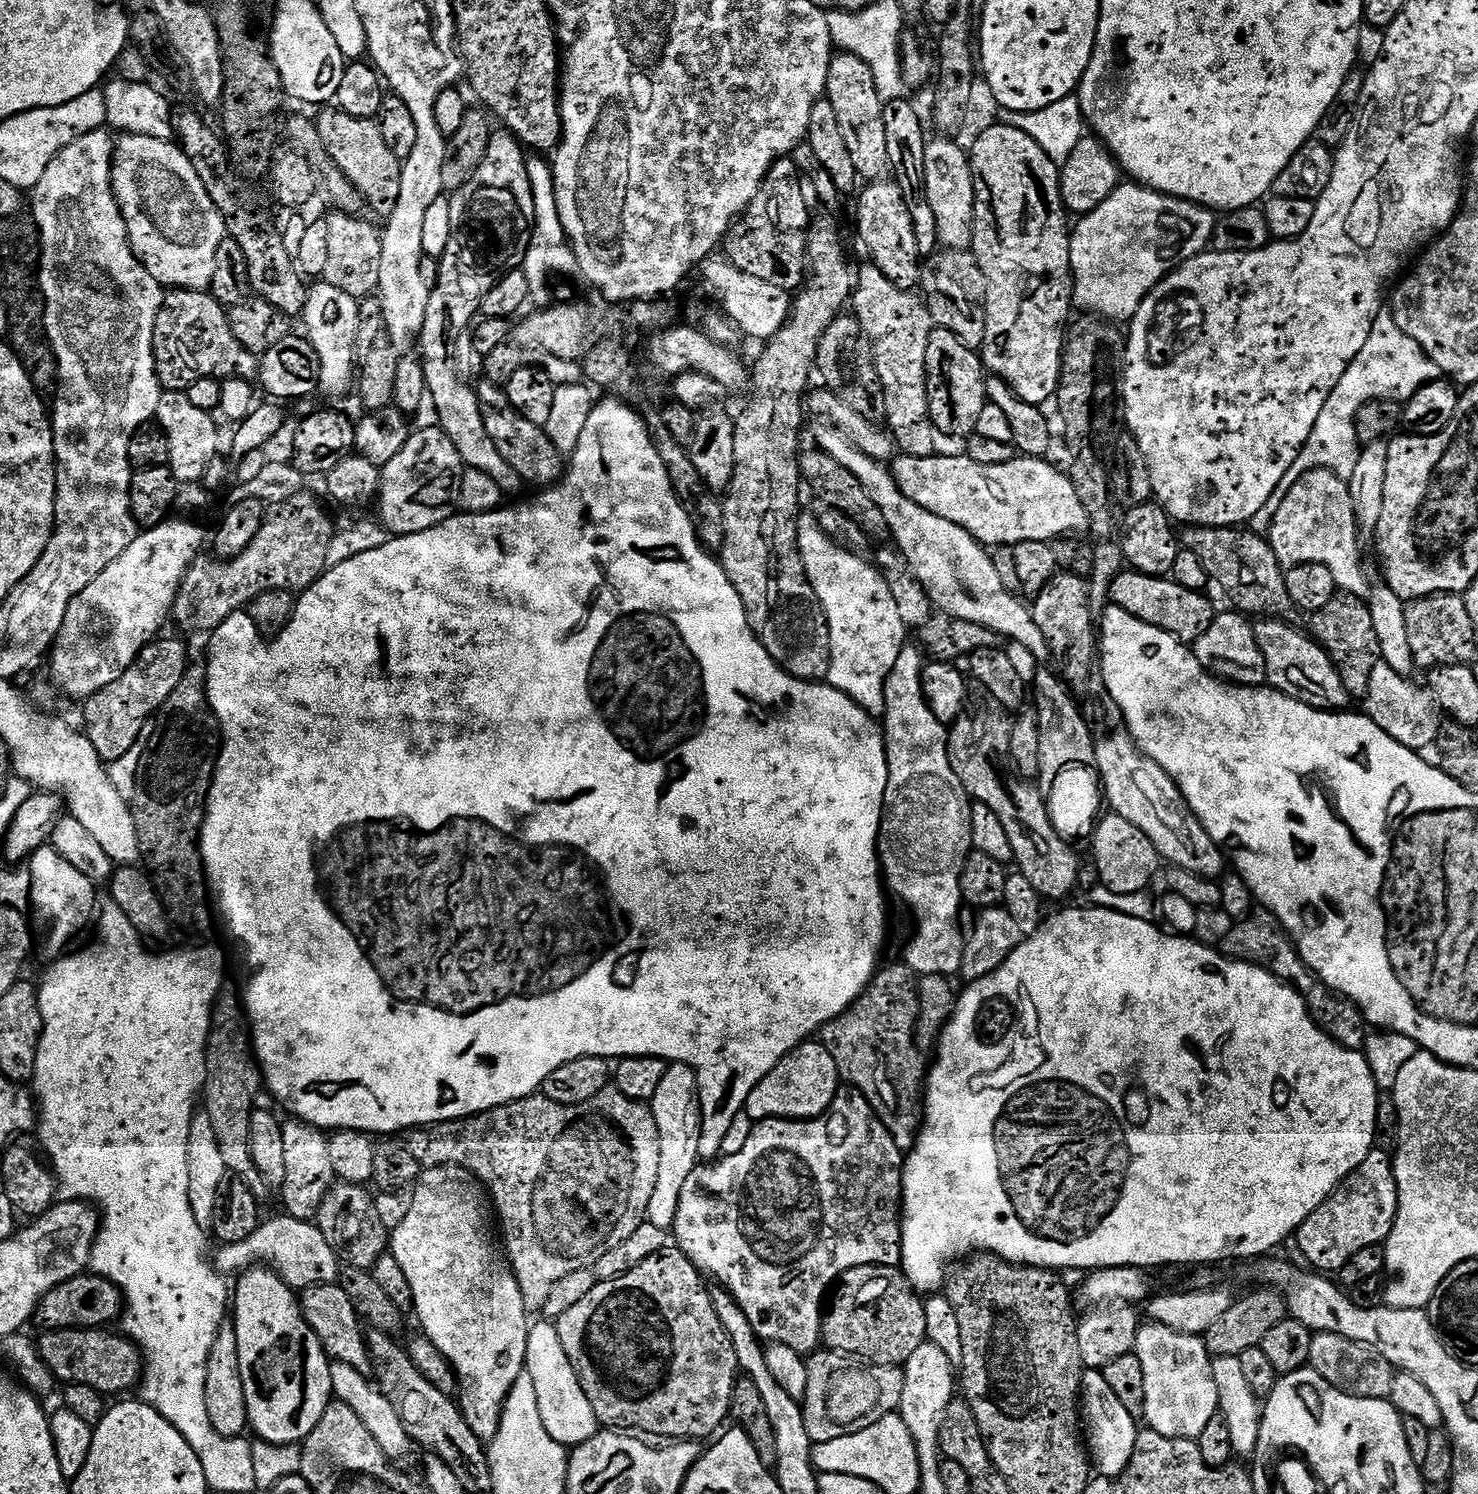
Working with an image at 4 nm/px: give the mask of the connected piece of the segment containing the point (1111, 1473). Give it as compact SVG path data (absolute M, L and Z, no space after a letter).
M1085 1371L1084 1381L1080 1384L1080 1402L1082 1428L1086 1433L1086 1448L1095 1471L1109 1478L1123 1477L1136 1449L1138 1422L1130 1418L1126 1406L1122 1406L1122 1401L1107 1384L1103 1371Z

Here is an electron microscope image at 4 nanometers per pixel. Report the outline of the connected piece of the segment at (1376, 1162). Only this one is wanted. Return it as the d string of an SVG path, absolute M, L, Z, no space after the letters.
M1373 1150L1324 1199L1322 1206L1318 1206L1314 1210L1314 1214L1310 1214L1310 1218L1306 1218L1306 1222L1302 1222L1302 1226L1297 1228L1294 1233L1294 1241L1296 1240L1297 1246L1300 1247L1301 1254L1313 1264L1309 1264L1313 1269L1319 1270L1324 1274L1336 1274L1339 1273L1342 1266L1346 1266L1346 1262L1350 1262L1350 1258L1354 1254L1358 1254L1358 1250L1362 1250L1366 1246L1374 1246L1375 1244L1383 1245L1388 1239L1388 1235L1392 1229L1392 1223L1397 1214L1398 1182L1394 1182L1392 1156L1389 1153L1380 1152L1380 1150Z

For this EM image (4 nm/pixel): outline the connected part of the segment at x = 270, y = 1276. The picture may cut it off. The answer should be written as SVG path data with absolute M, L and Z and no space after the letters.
M253 1266L239 1277L240 1280L234 1284L234 1316L236 1312L236 1321L234 1327L236 1337L238 1338L238 1366L242 1370L242 1386L246 1390L246 1406L248 1407L248 1423L251 1431L260 1435L259 1439L266 1444L291 1444L299 1445L307 1440L308 1435L318 1426L322 1414L328 1409L330 1401L333 1399L332 1390L332 1364L328 1355L324 1352L322 1342L318 1334L314 1334L312 1327L304 1320L304 1311L300 1309L300 1302L297 1293L287 1282L277 1273L273 1272L268 1266Z

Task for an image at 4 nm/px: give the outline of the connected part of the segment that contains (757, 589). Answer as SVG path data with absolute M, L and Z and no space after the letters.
M835 219L811 221L808 229L808 255L806 257L807 276L803 281L802 287L795 293L792 301L792 309L788 316L788 320L773 337L763 345L764 353L760 356L760 361L751 369L750 388L757 392L757 396L745 406L739 413L735 413L734 419L734 476L730 482L726 495L723 497L724 506L724 547L719 549L718 559L723 564L726 574L730 578L730 582L734 586L734 590L738 590L738 598L742 598L742 606L746 610L746 618L750 622L750 626L754 630L754 634L758 638L758 642L762 642L762 646L766 646L766 650L770 654L770 658L774 658L774 662L778 662L780 668L785 668L795 680L814 680L823 681L830 670L830 626L826 622L826 614L824 613L824 605L821 604L818 594L814 594L814 586L808 581L808 575L804 569L804 563L800 557L800 547L798 546L798 534L796 533L796 522L800 508L800 488L802 489L802 477L800 474L800 453L802 451L802 443L800 444L800 427L804 424L804 412L800 409L800 395L809 391L808 371L813 371L816 363L816 345L832 323L835 322L837 316L841 315L842 310L849 307L852 294L854 291L854 268L848 265L848 256L844 253L844 244L840 241L840 232L836 229Z

